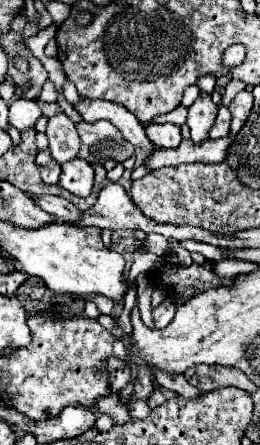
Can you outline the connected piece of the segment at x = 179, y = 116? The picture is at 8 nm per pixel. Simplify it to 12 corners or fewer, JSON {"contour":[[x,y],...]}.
{"contour":[[186,107],[174,111],[154,117],[150,123],[176,123],[186,121]]}

